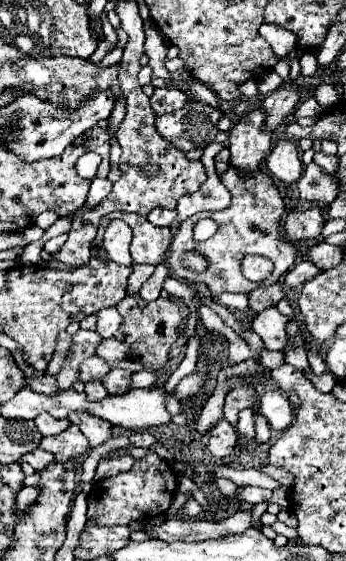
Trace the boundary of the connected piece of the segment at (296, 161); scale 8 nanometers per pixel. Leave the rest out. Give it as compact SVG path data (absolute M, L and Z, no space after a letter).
M278 141L272 153L266 157L266 167L286 185L296 183L304 171L298 149L292 141Z

